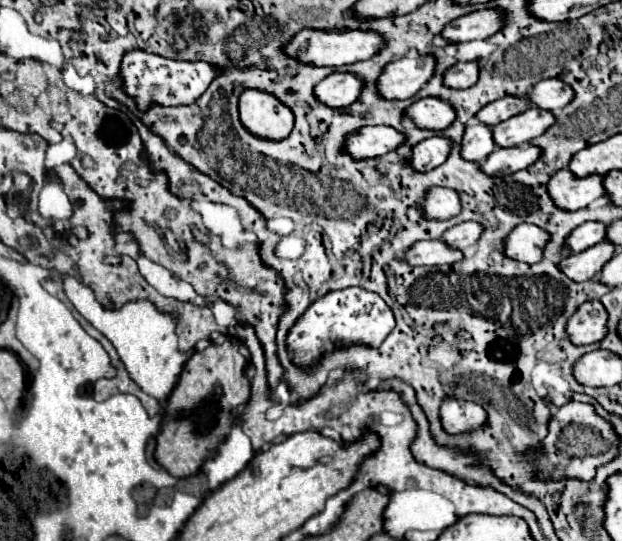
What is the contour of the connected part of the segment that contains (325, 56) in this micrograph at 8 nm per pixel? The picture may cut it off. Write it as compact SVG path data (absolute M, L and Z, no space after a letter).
M304 29L300 33L296 33L296 37L292 39L290 45L286 45L286 53L290 57L298 57L304 63L310 65L330 65L330 67L338 67L338 65L346 65L346 63L356 63L362 59L372 59L380 49L384 49L386 45L386 37L378 31L362 31L362 29L344 29L344 31L336 31L336 29Z

